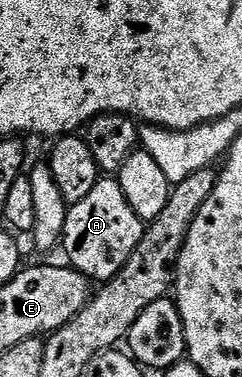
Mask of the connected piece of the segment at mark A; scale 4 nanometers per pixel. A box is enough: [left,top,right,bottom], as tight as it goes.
[63,179,145,283]

